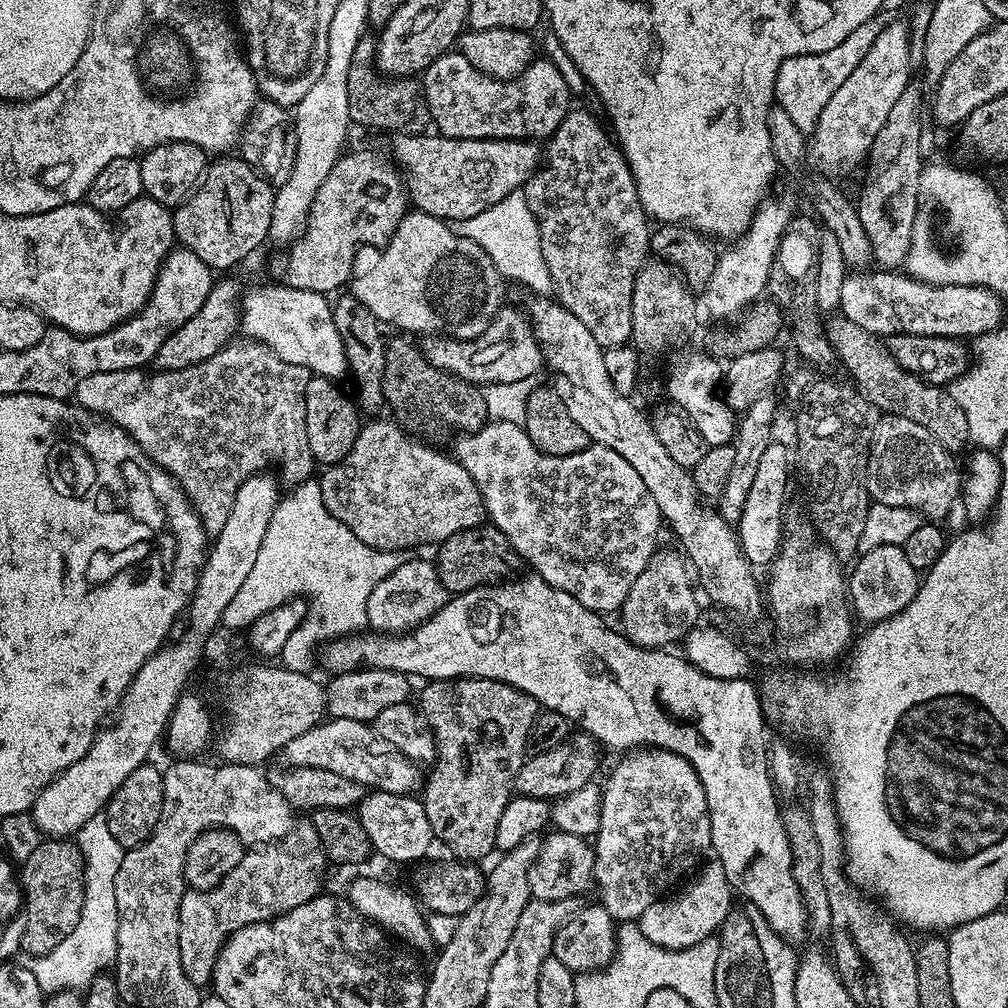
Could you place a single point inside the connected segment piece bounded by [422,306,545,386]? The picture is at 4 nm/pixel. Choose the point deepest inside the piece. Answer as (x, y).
(507, 351)

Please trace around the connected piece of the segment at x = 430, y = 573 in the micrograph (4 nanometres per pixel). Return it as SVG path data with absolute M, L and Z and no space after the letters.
M405 559L394 574L386 574L366 602L367 627L371 631L381 634L403 634L416 629L418 625L425 624L438 610L442 610L448 603L450 593L442 586L438 578L438 570L431 559L412 560Z

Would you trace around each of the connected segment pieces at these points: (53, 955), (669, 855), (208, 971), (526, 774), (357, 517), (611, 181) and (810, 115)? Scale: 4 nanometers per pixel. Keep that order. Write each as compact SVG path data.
M101 814L90 818L80 831L75 833L75 843L80 855L84 857L84 901L82 902L82 918L78 918L78 926L50 950L50 954L41 956L19 957L18 963L30 970L34 978L38 978L38 986L51 994L67 988L84 990L105 971L104 968L116 959L116 935L118 934L118 906L114 898L114 878L118 874L118 866L122 866L122 858L126 849L110 834L107 815Z
M645 746L617 760L620 761L617 762L616 769L609 774L608 781L603 781L602 784L600 829L594 837L595 887L598 892L600 888L599 903L604 905L613 920L636 922L654 901L671 893L677 887L675 884L687 872L695 873L698 865L705 859L704 851L707 853L712 846L710 810L706 806L706 790L694 766L685 756L668 752L665 748Z
M311 822L293 823L292 829L282 839L271 844L245 851L242 862L222 878L222 882L209 892L185 891L180 903L180 921L178 922L178 955L182 958L182 970L186 970L186 978L197 986L204 986L212 979L214 962L222 950L222 946L239 928L257 924L263 920L275 920L276 917L294 910L294 906L302 906L314 897L321 895L320 883L324 880L324 871L330 868L328 856L324 853L322 842L318 838L318 830L314 830Z
M573 731L567 740L558 746L537 751L536 756L529 755L516 775L514 788L519 795L530 798L542 798L555 802L561 796L574 794L574 790L582 790L582 786L593 783L597 779L596 771L600 768L600 752L597 741L586 732Z
M372 418L361 427L350 454L342 462L327 465L319 473L322 502L334 518L338 518L366 546L383 552L399 552L416 548L419 544L439 546L446 538L462 530L479 528L485 519L484 503L476 483L466 474L460 461L451 455L443 456L416 440L411 440L396 424L385 418Z
M573 107L566 114L566 118L562 118L558 130L554 130L554 134L547 137L546 147L542 152L542 163L522 189L525 198L528 199L528 208L534 214L536 225L540 231L542 258L546 258L546 270L548 271L551 287L554 289L555 299L559 300L560 305L568 310L570 314L574 314L574 318L578 318L578 322L582 322L582 326L586 326L586 330L590 330L590 334L594 334L594 342L598 342L603 349L613 348L619 344L626 344L631 341L634 282L636 281L638 270L650 256L649 217L644 215L644 208L640 205L636 183L632 177L631 170L628 169L627 160L624 159L623 153L613 142L609 133L606 130L605 132L599 122L586 109Z
M880 18L867 20L865 24L858 26L858 30L854 30L854 34L850 34L850 38L838 42L838 46L830 50L786 58L786 62L782 62L776 79L775 103L787 113L798 130L805 134L815 130L818 118L822 118L822 110L826 102L830 102L834 90L838 90L838 86L842 86L842 82L846 82L850 74L854 74L854 66L862 62L866 50L870 50L874 38L878 38L885 26L885 21L880 21Z

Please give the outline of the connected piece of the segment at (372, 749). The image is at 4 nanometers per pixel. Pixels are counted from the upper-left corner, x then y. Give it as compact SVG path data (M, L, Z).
M328 718L306 730L306 734L298 734L294 742L285 746L282 759L285 765L293 768L331 770L334 774L342 774L342 778L363 784L365 789L378 792L412 794L422 784L421 765L417 761L402 754L394 745L386 742L386 738L378 736L371 723L348 718Z

